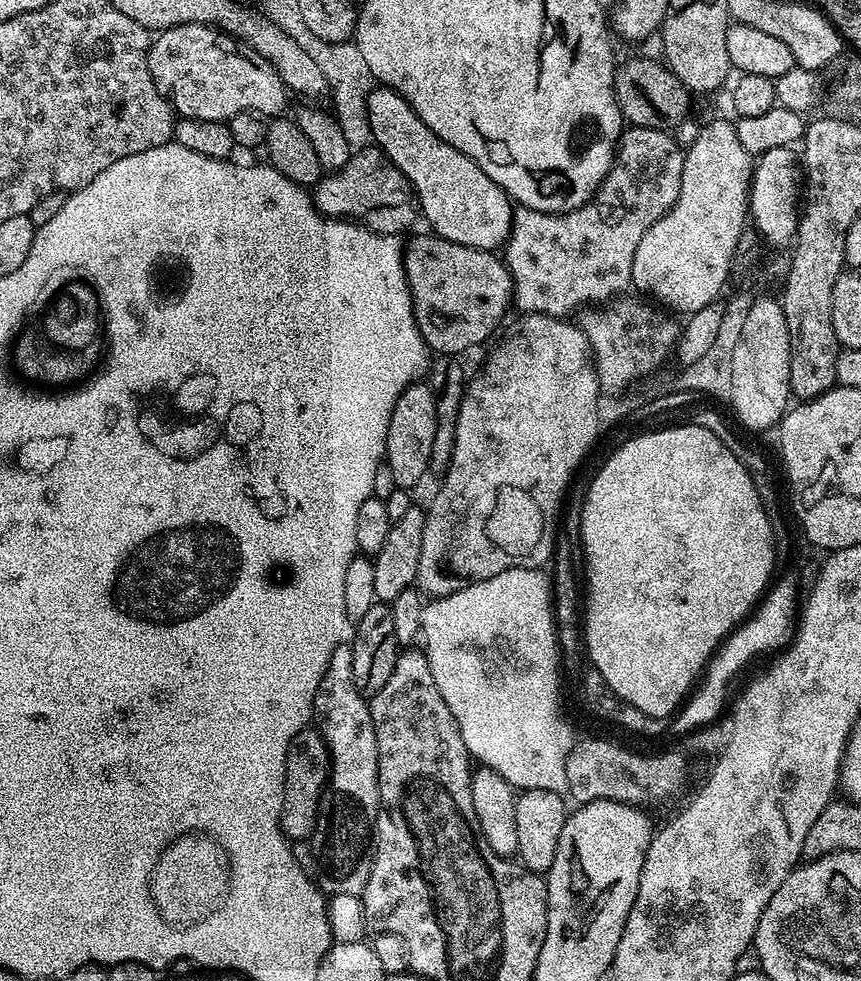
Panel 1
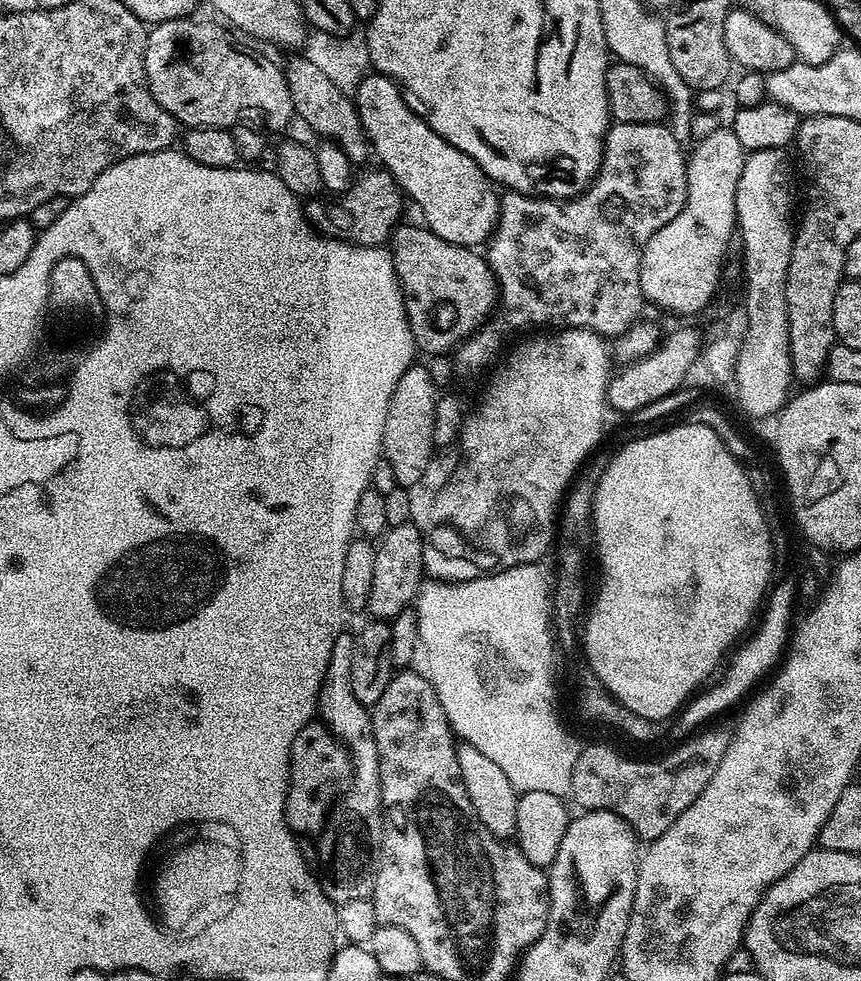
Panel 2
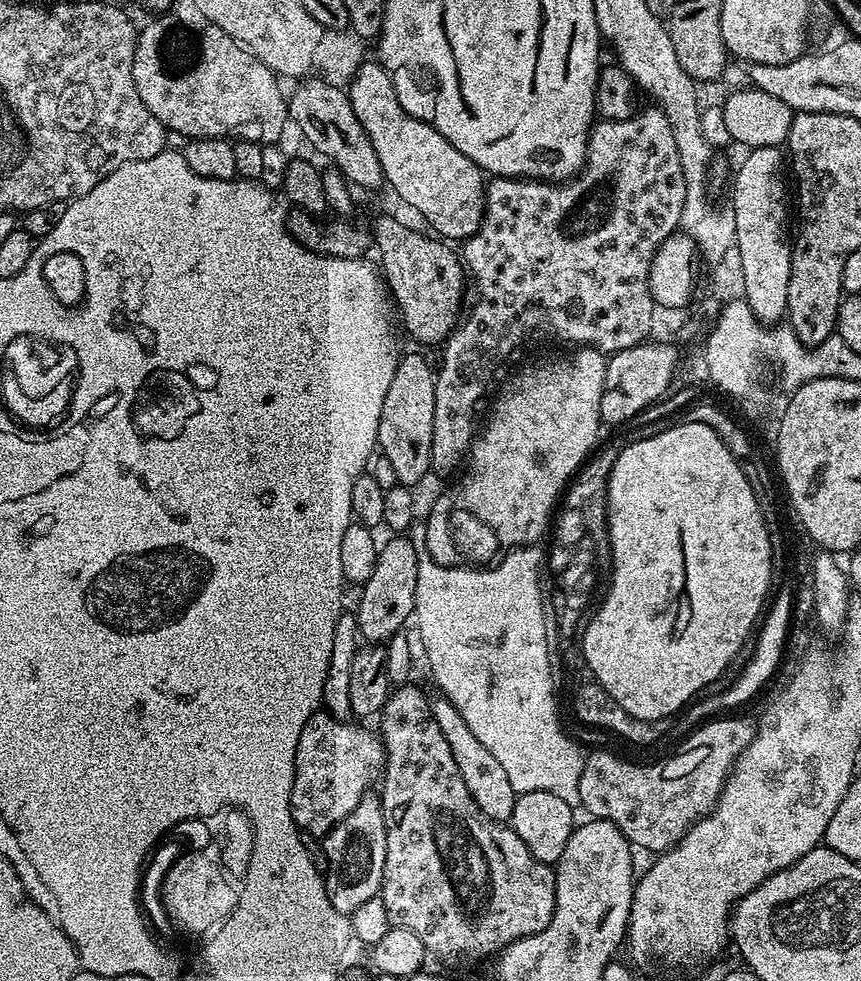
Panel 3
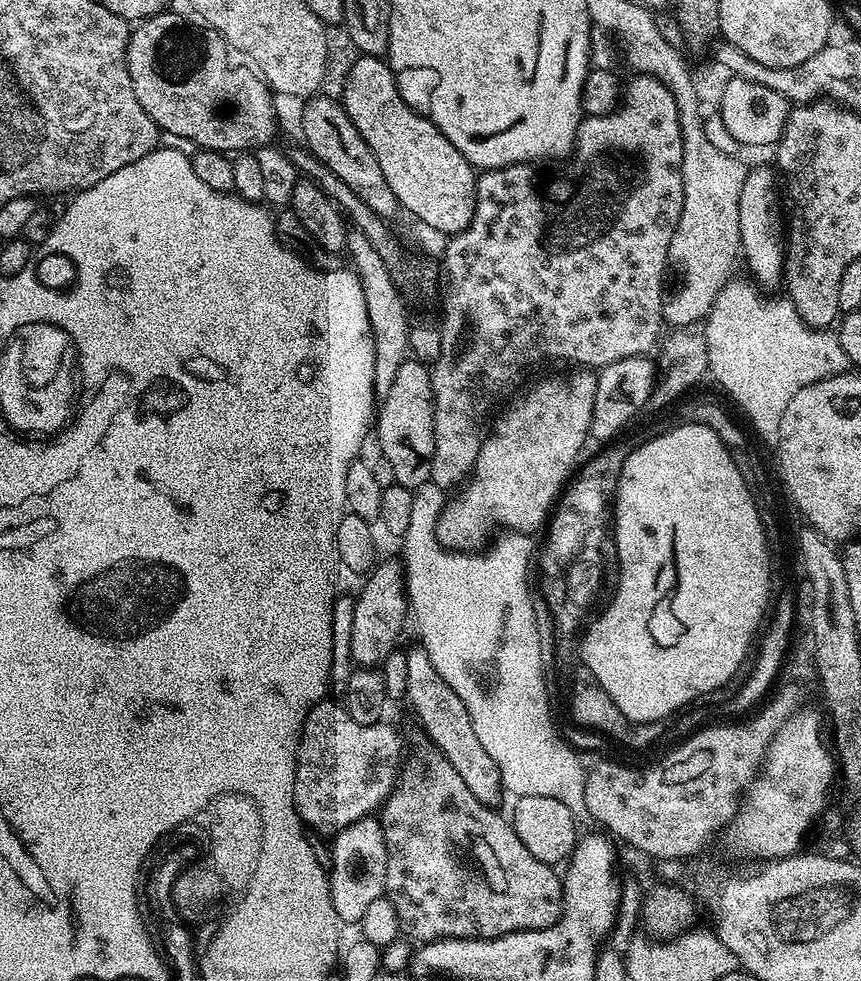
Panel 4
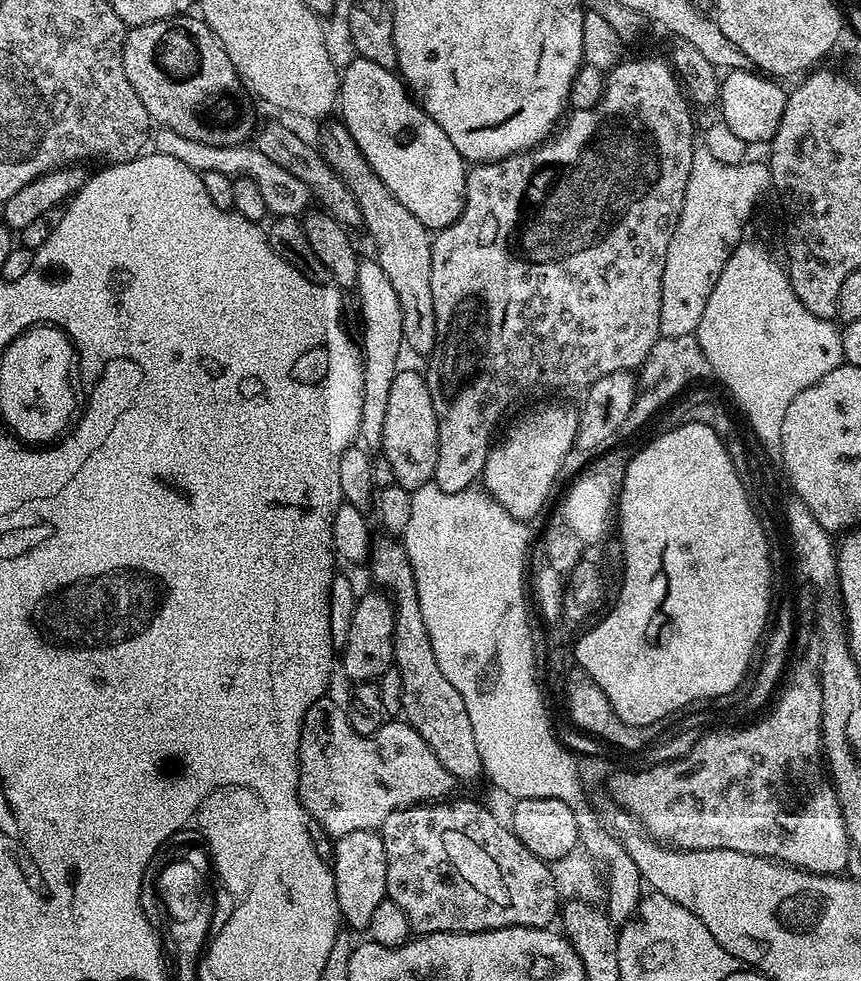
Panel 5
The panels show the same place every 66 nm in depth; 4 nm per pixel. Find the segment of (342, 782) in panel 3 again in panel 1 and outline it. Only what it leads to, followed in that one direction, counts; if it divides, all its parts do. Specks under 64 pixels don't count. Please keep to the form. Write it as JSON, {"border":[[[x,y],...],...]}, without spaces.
{"border":[[[309,726],[294,734],[286,754],[286,774],[284,775],[284,801],[280,815],[280,829],[292,842],[304,842],[316,828],[316,812],[320,809],[320,795],[324,793],[330,775],[328,747],[320,729]]]}

